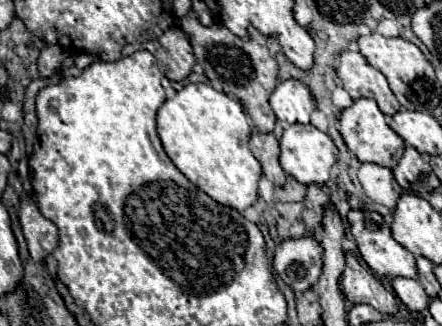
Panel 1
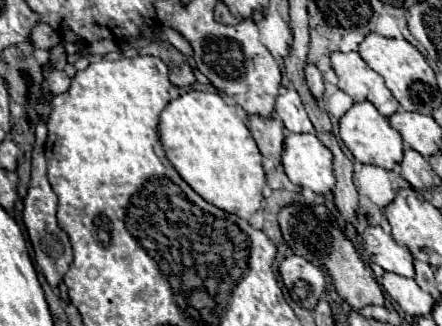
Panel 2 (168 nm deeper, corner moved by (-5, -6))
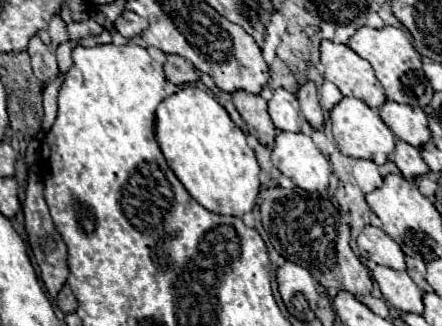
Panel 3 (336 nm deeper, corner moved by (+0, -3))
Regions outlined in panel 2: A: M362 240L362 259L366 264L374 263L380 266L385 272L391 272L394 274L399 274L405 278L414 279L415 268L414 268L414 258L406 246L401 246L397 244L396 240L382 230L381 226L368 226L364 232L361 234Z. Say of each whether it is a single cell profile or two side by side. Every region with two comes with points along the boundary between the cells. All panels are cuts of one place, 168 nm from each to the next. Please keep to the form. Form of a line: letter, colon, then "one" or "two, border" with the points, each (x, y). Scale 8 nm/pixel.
A: one

